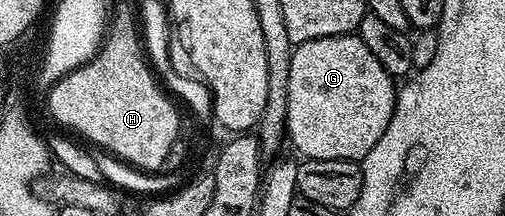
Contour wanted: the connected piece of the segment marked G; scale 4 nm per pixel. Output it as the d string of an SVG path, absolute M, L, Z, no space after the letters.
M360 35L315 38L296 45L289 60L285 115L288 143L293 143L298 157L307 160L360 162L383 138L398 91L393 75L367 50Z

